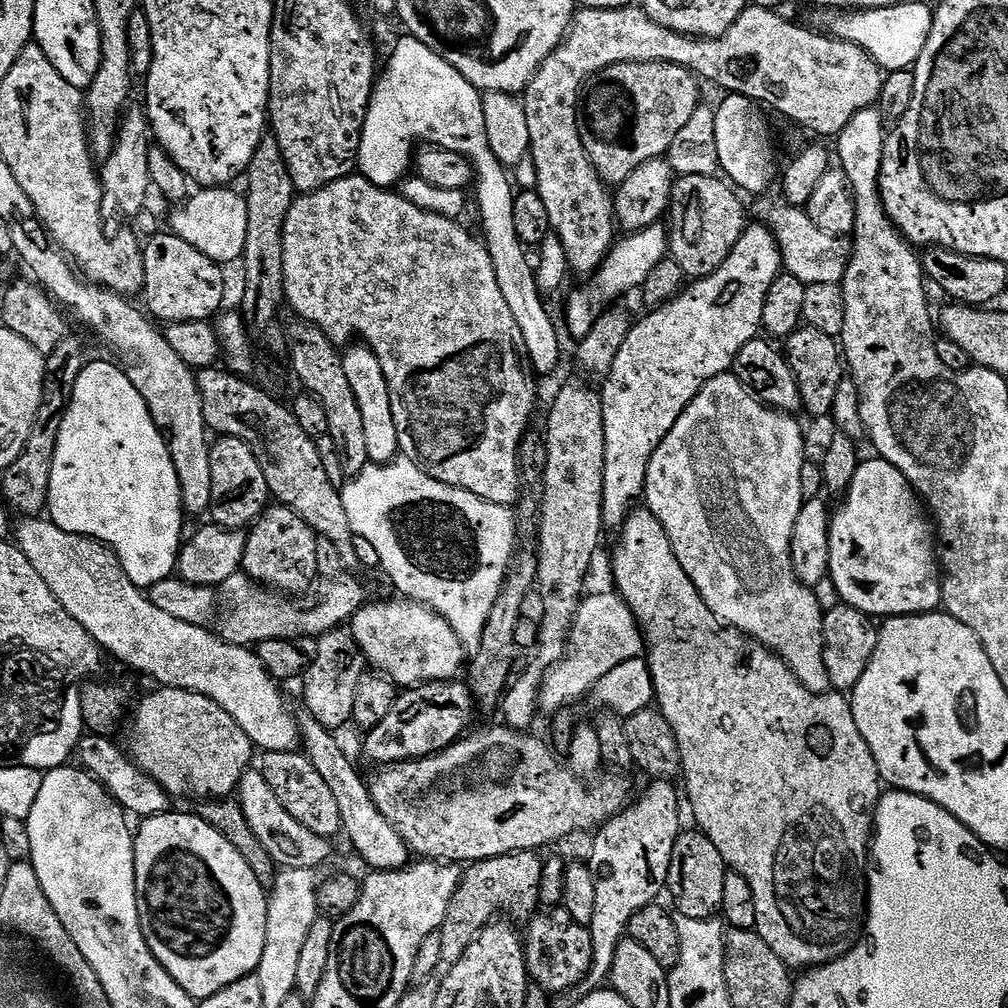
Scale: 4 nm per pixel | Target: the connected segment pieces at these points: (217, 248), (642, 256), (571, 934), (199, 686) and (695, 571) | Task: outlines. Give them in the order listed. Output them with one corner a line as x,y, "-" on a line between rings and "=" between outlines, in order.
228,186
219,188
201,187
188,200
185,208
176,208
172,212
170,231
173,236
182,238
182,242
190,242
198,254
206,254
214,263
229,266
241,259
246,250
246,230
250,226
248,202
=
663,223
644,228
617,239
608,257
601,262
598,271
587,281
585,288
580,288
568,300
564,308
564,320
568,323
568,332
573,338
590,334
594,322
606,311
606,305
612,306
619,296
627,292
643,289
646,278
654,271
654,266
669,255
668,230
=
563,906
540,910
527,921
528,933
523,933
524,961
529,981
549,994
569,992
586,978
594,958
594,942
589,925
574,922
=
48,518
21,519
14,532
14,540
22,554
30,558
30,566
42,574
42,582
50,586
54,598
62,602
66,614
82,625
109,657
117,656
126,667
144,676
153,676
157,685
190,690
210,698
222,706
222,710
226,710
226,714
230,714
230,718
234,718
242,730
246,730
257,749
265,752
291,752
297,747
298,724
284,705
281,685
264,669
251,647
228,644
213,633
211,636
207,627
182,622
158,610
158,606
154,606
154,602
150,602
147,595
130,582
115,552
100,540
70,534
=
725,374
706,382
706,386
702,386
702,390
690,402
690,406
686,406
682,418
678,418
678,422
674,422
674,430
670,430
670,434
666,434
666,438
662,438
658,450
654,450
648,463
643,499
666,530
666,534
670,538
670,546
674,546
674,554
678,558
682,570
686,570
690,582
694,582
698,594
706,602
708,609
716,615
716,619
727,627
737,628
742,635
749,636
751,640
757,640
761,646
769,648
774,655
781,656
789,670
798,678
798,682
802,686
806,686
806,690
810,690
814,694
822,694
833,691
829,675
826,672
826,665
823,662
825,609
820,608
820,600
815,596
817,593
813,589
807,588
792,569
794,522
798,522
798,514
805,501
801,484
802,466
806,462
803,454
805,429
796,419
795,415
767,408
761,400
755,400
752,393
742,386
742,382
738,382
736,376

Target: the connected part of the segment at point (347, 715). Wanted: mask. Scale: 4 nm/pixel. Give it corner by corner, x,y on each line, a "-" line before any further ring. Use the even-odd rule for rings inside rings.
333,630
315,641
316,653
310,656
310,663
303,673
304,705
311,716
329,730
337,730
351,721
354,714
354,694
358,694
358,682
362,675
362,657
351,633

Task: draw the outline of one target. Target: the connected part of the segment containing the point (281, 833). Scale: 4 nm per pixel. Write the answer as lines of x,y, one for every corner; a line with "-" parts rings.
249,770
244,773
238,789
238,803
250,830
254,832
254,838
261,843
261,846
266,850
266,854
270,854
272,861
281,869
319,869
321,867
320,864
326,863
331,858
332,848
328,845
331,844
329,837
314,834
312,830
306,830
306,826
302,826
302,822
290,818
286,806
282,806
282,802
278,802
278,798
272,793
270,786
266,782
266,778
259,770

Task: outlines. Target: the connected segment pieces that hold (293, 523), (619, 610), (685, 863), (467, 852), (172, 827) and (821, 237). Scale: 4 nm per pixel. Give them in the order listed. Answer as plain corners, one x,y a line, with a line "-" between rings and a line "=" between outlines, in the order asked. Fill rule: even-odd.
283,506
265,508
251,525
247,538
242,571
257,584
280,594
304,594
317,583
318,537
309,524
294,514
294,510
=
615,591
600,592
597,596
585,595
572,622
568,634
568,647
564,657
548,669
540,687
541,713
557,714
565,711
575,700
591,693
596,683
601,681
610,670
616,669
622,662
639,657
645,651
644,639
636,625
630,606
=
699,830
691,831
681,831
680,837
674,842
666,892
667,895
672,895
671,907
679,915
711,920
719,913
722,906
722,890
729,869
724,863
722,854
718,854
718,850
714,847
714,842
710,842
710,838
706,838
=
507,726
500,728
484,728
481,732
473,731
463,738
451,744
449,748
443,748
441,752
436,752
433,756
423,756
421,760
406,760
403,764
394,764
384,766
379,769
380,772
367,785
368,795
372,798
372,804
386,818
401,838
408,844
417,857
427,858
432,862
475,862
478,860
489,860
499,856
509,856
511,852
536,852
544,848
547,844
556,844
559,840
564,840
567,836
572,836
575,832
588,832
599,829
600,825
605,824
607,820
612,820
619,812
624,811
633,799
632,784
627,780
624,774
608,774
612,776
601,775
595,782
587,788
585,781
572,771
567,763
560,764
560,760
554,753
548,749
548,744
538,737
532,736
528,732
515,732
514,729
=
169,810
159,816
147,817
141,824
144,825
141,826
140,832
138,828
134,836
136,842
136,901
140,915
140,929
156,961
166,969
170,978
174,978
174,982
178,982
178,986
182,986
182,990
186,990
186,994
196,1002
210,998
210,994
218,994
218,990
230,986
230,982
238,982
238,978
253,975
256,967
262,962
262,950
266,950
266,914
268,913
269,893
265,885
261,884
254,874
252,867
246,862
246,858
242,858
242,854
238,854
238,850
234,850
234,846
230,846
230,842
226,842
226,838
218,834
218,830
214,830
214,826
205,822
198,814
187,816
184,812
=
764,194
759,197
760,205
756,208
755,219
769,228
776,245
780,248
782,268
785,273
798,278
804,285
830,282
840,284
846,274
850,244
843,236
831,236
826,230
818,230
814,222
810,222
804,208
795,208
779,195

